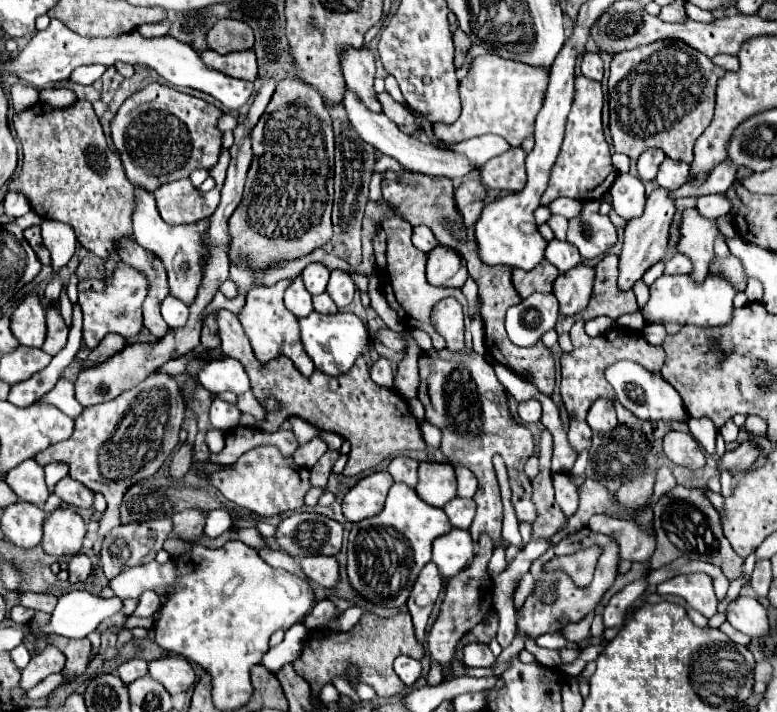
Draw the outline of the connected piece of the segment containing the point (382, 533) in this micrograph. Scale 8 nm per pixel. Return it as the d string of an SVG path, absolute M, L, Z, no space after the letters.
M393 483L385 507L379 515L353 525L347 543L347 575L357 593L385 607L399 607L407 601L419 571L431 561L431 543L435 537L451 531L443 509L423 503L415 489Z

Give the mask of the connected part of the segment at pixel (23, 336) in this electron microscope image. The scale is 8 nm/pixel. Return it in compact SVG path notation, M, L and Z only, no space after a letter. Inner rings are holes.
M35 293L27 295L11 315L11 331L19 341L19 345L37 347L37 349L43 345L47 333L45 309Z

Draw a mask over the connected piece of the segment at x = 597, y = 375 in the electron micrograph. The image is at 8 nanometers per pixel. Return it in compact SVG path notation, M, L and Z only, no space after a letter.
M577 321L571 327L571 339L573 339L573 353L565 353L561 357L561 375L563 375L561 397L563 397L565 409L567 409L569 419L571 419L569 445L577 453L581 453L581 451L591 447L591 437L593 437L593 431L587 425L587 409L591 409L591 405L599 397L607 397L607 399L615 401L615 393L613 393L611 385L605 381L603 369L609 363L615 363L619 359L629 359L629 361L643 365L647 371L657 373L657 371L661 371L661 367L665 363L665 351L663 351L663 347L651 345L641 333L635 333L635 331L629 331L623 327L613 327L599 337L589 337L583 329L583 321Z

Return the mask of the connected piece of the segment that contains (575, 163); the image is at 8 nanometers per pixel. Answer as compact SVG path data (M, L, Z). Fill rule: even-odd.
M583 75L575 77L575 101L569 113L569 123L565 131L565 141L561 147L561 153L557 157L557 163L551 171L549 187L541 197L541 205L551 203L557 197L571 197L579 201L593 201L601 199L611 183L617 179L617 171L611 163L611 149L609 143L605 141L603 135L603 125L601 125L601 107L603 107L603 93L601 93L601 83L591 81Z

